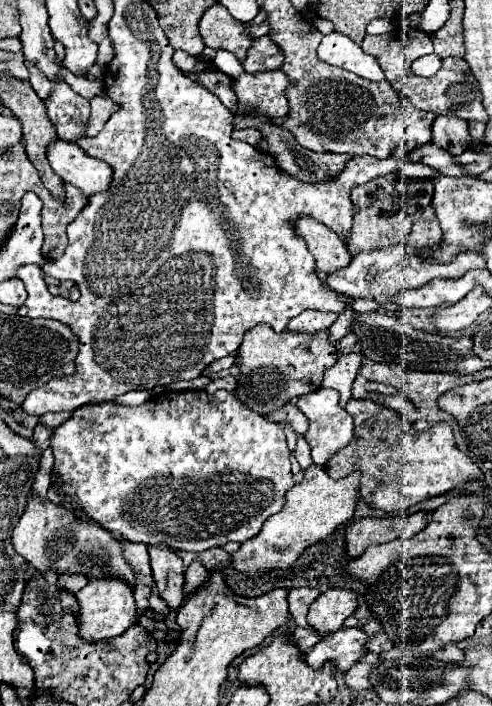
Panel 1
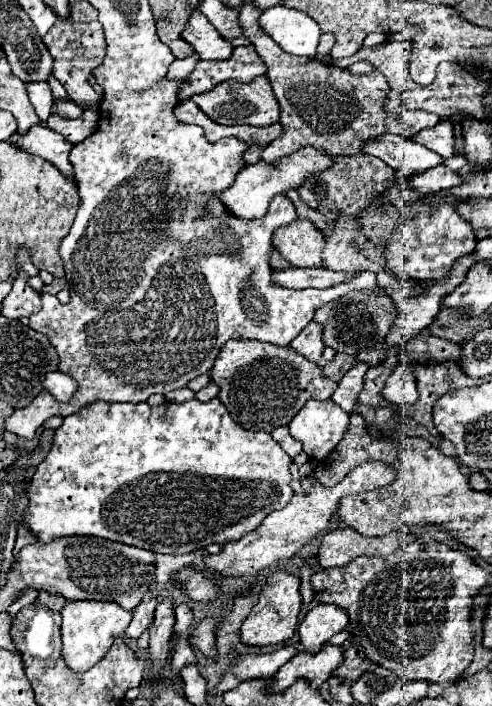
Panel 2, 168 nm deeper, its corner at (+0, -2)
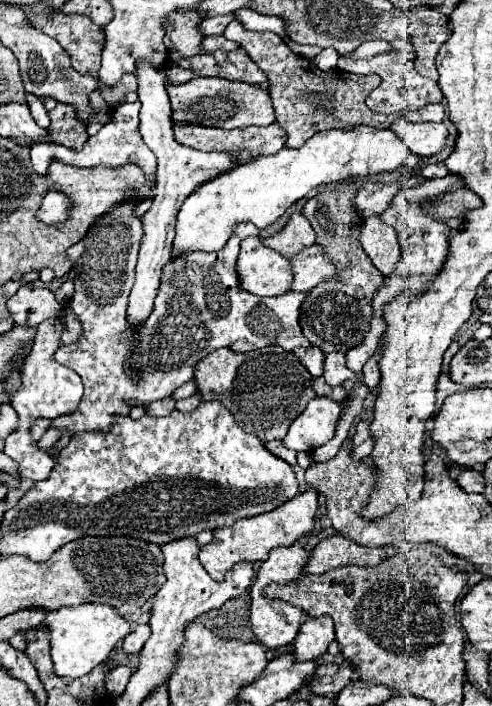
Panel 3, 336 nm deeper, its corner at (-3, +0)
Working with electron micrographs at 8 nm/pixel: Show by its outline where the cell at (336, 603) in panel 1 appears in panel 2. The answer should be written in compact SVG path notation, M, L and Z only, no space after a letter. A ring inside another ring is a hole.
M316 604L298 626L300 646L308 654L316 654L334 634L348 626L346 610L330 604Z

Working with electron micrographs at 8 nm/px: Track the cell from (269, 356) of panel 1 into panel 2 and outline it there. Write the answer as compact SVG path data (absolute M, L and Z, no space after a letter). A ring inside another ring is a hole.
M228 340L224 348L220 348L220 354L214 366L210 368L210 380L220 388L218 398L228 408L232 420L236 420L236 424L242 424L242 428L252 432L272 432L272 428L286 426L310 398L330 400L332 392L336 390L336 382L320 376L318 364L306 360L302 354L298 354L290 346L282 348L268 342L258 342L258 340L248 340L248 342Z

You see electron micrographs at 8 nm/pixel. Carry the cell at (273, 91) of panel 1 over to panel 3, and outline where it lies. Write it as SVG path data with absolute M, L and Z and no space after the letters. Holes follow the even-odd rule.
M193 78L181 86L167 84L173 108L173 122L195 122L213 128L245 128L269 126L275 122L273 104L267 88L223 78Z

